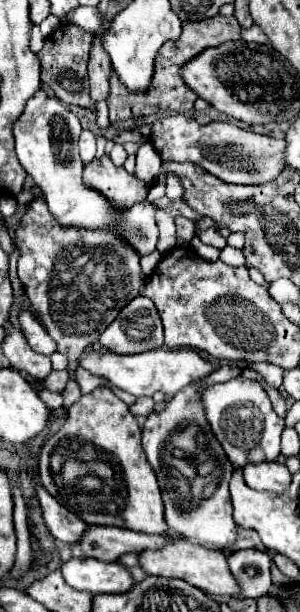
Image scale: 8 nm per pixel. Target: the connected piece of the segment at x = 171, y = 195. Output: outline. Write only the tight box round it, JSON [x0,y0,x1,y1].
[166,175,182,201]

